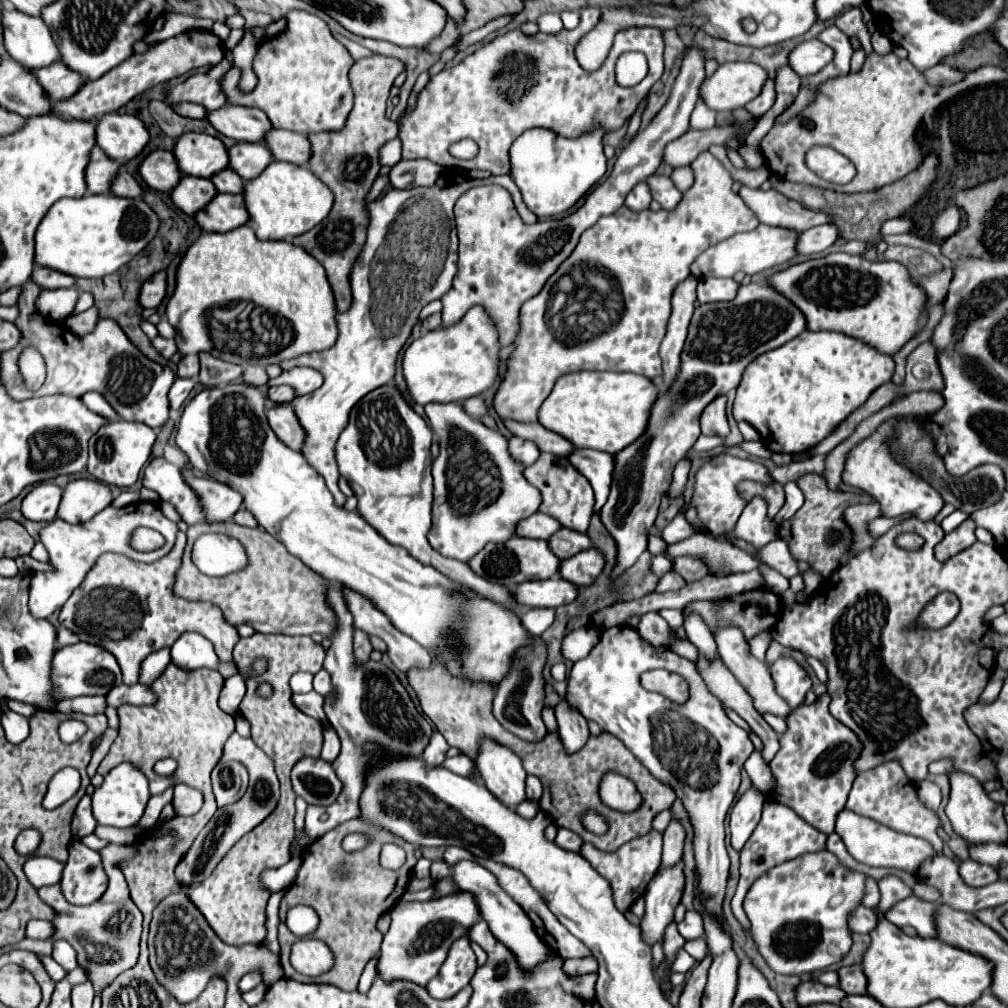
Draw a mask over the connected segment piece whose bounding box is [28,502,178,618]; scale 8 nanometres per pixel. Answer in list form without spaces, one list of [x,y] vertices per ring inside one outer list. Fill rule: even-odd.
[[[134,502],[134,504],[124,506],[124,508],[108,506],[100,514],[96,514],[90,522],[82,522],[82,524],[68,524],[60,518],[52,520],[46,528],[40,530],[40,542],[48,550],[48,556],[50,556],[48,564],[52,566],[52,570],[30,572],[30,586],[28,586],[28,610],[30,610],[30,614],[34,618],[48,618],[56,610],[60,610],[64,606],[64,602],[70,598],[70,594],[80,586],[86,572],[94,566],[94,562],[98,560],[100,554],[114,552],[114,554],[122,554],[122,556],[136,560],[136,562],[156,562],[172,550],[176,534],[178,534],[178,526],[174,522],[170,522],[162,514],[160,506],[154,502]],[[138,526],[162,530],[166,544],[154,552],[134,552],[128,546],[128,542],[130,542],[130,534]]]

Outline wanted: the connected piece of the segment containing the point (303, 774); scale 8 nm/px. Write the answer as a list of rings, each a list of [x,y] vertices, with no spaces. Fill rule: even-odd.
[[[300,758],[300,762],[292,768],[290,777],[294,792],[308,804],[328,806],[342,790],[332,764],[322,758]]]

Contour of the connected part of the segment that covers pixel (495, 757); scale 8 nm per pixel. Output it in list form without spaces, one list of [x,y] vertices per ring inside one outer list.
[[[484,738],[478,746],[478,754],[474,758],[476,768],[486,784],[486,788],[506,806],[516,808],[524,798],[524,780],[526,770],[522,760],[506,746]]]

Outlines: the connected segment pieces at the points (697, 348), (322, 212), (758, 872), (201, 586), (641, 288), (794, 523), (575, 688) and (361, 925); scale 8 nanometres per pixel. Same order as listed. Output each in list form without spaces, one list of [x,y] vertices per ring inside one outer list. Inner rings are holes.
[[[770,284],[742,286],[730,302],[702,304],[694,310],[684,346],[678,380],[652,406],[650,428],[630,446],[620,450],[614,466],[612,490],[600,510],[606,530],[618,544],[618,566],[614,576],[628,570],[648,546],[648,534],[658,516],[662,492],[672,484],[672,472],[680,458],[700,436],[700,414],[718,396],[736,390],[744,370],[766,350],[784,346],[806,330],[806,318]]]
[[[272,162],[258,178],[244,184],[244,202],[250,212],[250,226],[260,240],[286,240],[318,226],[332,210],[332,190],[306,166]]]
[[[766,802],[764,812],[762,812],[762,820],[758,822],[750,840],[740,850],[740,882],[738,882],[736,894],[732,898],[732,912],[734,912],[736,920],[744,928],[748,928],[748,916],[744,914],[742,902],[744,902],[744,896],[746,896],[748,888],[756,882],[756,878],[764,876],[772,866],[778,866],[780,862],[788,862],[792,858],[824,850],[826,848],[826,838],[828,836],[820,834],[820,830],[816,830],[814,826],[808,826],[808,822],[804,822],[792,808],[780,806],[780,802]]]
[[[216,522],[216,524],[192,524],[188,528],[188,542],[182,558],[182,566],[176,574],[174,592],[186,600],[206,600],[216,604],[224,620],[232,626],[250,624],[256,632],[272,632],[272,634],[322,634],[332,636],[336,632],[336,612],[328,606],[328,586],[318,574],[312,574],[300,558],[292,558],[284,544],[272,538],[266,530],[250,530],[238,526],[236,522]],[[206,532],[220,532],[240,540],[246,548],[250,564],[246,570],[228,574],[222,578],[210,578],[200,574],[198,568],[190,560],[192,544],[198,536]]]
[[[702,152],[694,162],[694,186],[684,192],[684,200],[674,210],[628,210],[620,206],[616,214],[600,218],[588,228],[572,252],[572,256],[554,272],[540,294],[530,298],[520,310],[520,336],[516,338],[516,352],[510,356],[508,372],[494,398],[494,408],[504,420],[538,422],[538,410],[552,392],[556,378],[580,370],[612,370],[634,372],[648,378],[662,376],[660,342],[664,340],[668,318],[672,314],[672,290],[690,276],[690,266],[716,242],[732,238],[740,232],[756,230],[760,220],[742,198],[732,190],[734,180],[726,168],[710,152]]]
[[[804,474],[796,480],[798,488],[804,492],[804,506],[786,522],[778,526],[778,536],[786,538],[790,552],[794,554],[796,560],[808,562],[814,570],[818,570],[822,576],[832,574],[834,570],[840,568],[840,564],[848,562],[850,548],[852,548],[852,530],[848,530],[844,522],[844,510],[852,504],[858,502],[860,496],[852,492],[840,492],[840,490],[830,490],[828,482],[822,474]]]
[[[612,626],[602,632],[592,652],[572,666],[566,698],[586,720],[594,720],[602,730],[618,736],[652,776],[668,784],[684,802],[696,832],[694,854],[698,864],[698,888],[712,898],[708,904],[720,914],[720,922],[726,924],[722,900],[726,894],[730,858],[724,848],[724,818],[738,792],[740,770],[754,750],[748,732],[728,718],[722,702],[708,690],[692,660],[674,654],[666,646],[648,646],[632,626]],[[654,668],[664,668],[688,678],[692,688],[690,702],[676,706],[660,694],[646,692],[640,686],[640,674]]]
[[[350,820],[342,826],[338,826],[336,830],[332,830],[330,834],[326,834],[326,838],[312,842],[304,850],[300,878],[294,880],[292,894],[286,896],[286,900],[280,902],[280,920],[282,922],[280,922],[280,928],[278,928],[278,942],[280,942],[280,960],[282,960],[282,968],[284,968],[286,978],[288,978],[288,964],[290,964],[290,960],[288,960],[290,946],[298,940],[284,924],[286,912],[296,904],[306,904],[306,906],[312,906],[320,916],[320,926],[318,926],[314,936],[324,940],[326,944],[330,944],[330,948],[336,956],[334,968],[330,972],[322,974],[318,978],[318,982],[328,982],[328,984],[334,984],[342,990],[354,990],[358,986],[358,978],[360,978],[368,958],[372,954],[380,952],[382,932],[376,928],[376,922],[402,896],[396,890],[400,872],[380,866],[382,842],[394,842],[394,844],[398,844],[406,850],[406,864],[402,866],[402,870],[404,870],[404,876],[406,876],[406,882],[408,882],[410,868],[416,864],[414,846],[404,842],[402,838],[396,838],[394,834],[388,834],[388,830],[380,830],[378,826],[372,826],[368,822]],[[354,830],[372,830],[374,842],[370,846],[366,846],[364,850],[358,850],[358,852],[342,852],[342,846],[340,846],[342,838],[348,832],[354,832]],[[336,870],[344,870],[346,876],[336,874]]]

